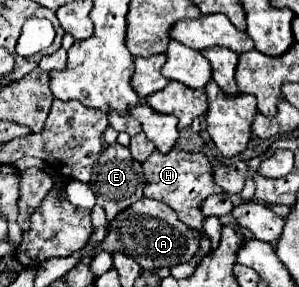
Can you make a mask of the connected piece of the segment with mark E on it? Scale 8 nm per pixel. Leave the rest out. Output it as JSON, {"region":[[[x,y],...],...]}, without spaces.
{"region":[[[113,143],[107,145],[107,149],[99,155],[91,181],[89,181],[95,197],[97,197],[97,205],[101,205],[107,213],[107,219],[115,217],[123,207],[129,207],[131,203],[135,203],[137,199],[143,197],[143,187],[145,187],[145,179],[141,173],[141,163],[135,163],[135,159],[131,157],[129,149]]]}

